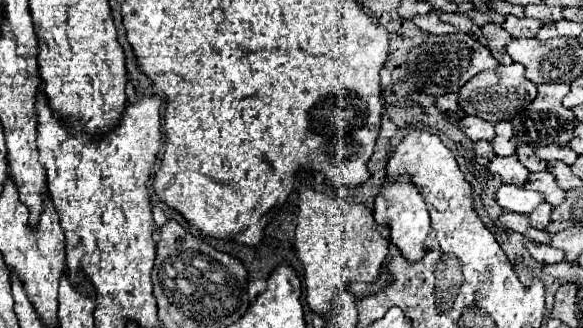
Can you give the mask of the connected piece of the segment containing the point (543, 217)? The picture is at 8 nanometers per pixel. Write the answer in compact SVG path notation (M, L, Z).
M541 203L541 207L537 207L537 211L529 213L529 223L535 229L545 229L551 223L551 211L553 207L549 203Z

